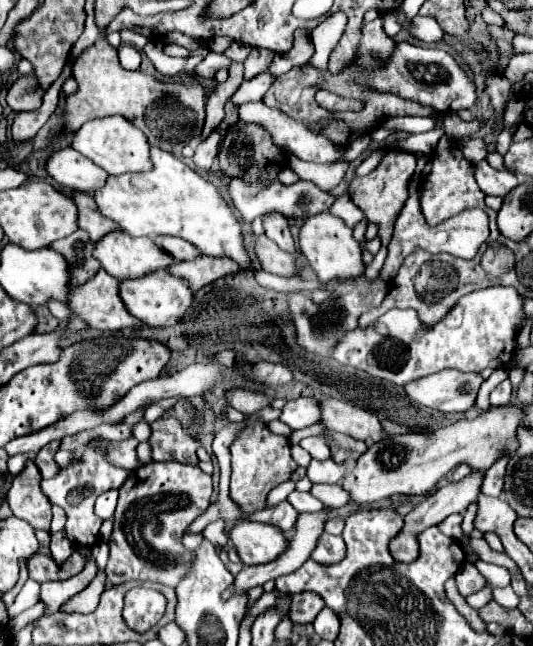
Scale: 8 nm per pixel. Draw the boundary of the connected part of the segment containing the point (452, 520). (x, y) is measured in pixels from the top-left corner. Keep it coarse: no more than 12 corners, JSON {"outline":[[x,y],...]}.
{"outline":[[449,515],[437,527],[447,537],[463,537],[463,515]]}

